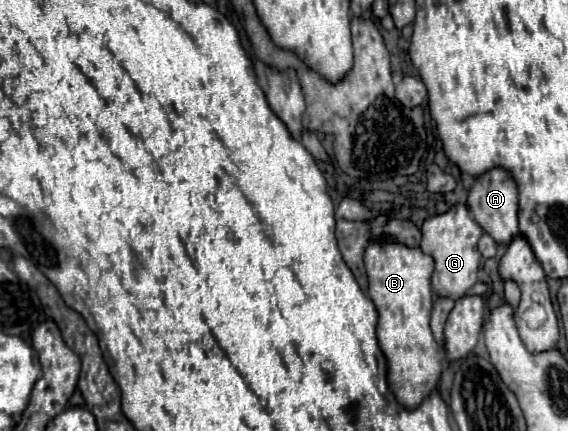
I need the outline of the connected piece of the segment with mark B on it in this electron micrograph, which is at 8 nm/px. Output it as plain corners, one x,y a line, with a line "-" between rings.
380,234
370,238
364,264
368,274
368,296
380,314
376,336
388,360
390,388
402,406
416,408
438,386
442,374
442,350
430,332
434,260
420,248
410,248

